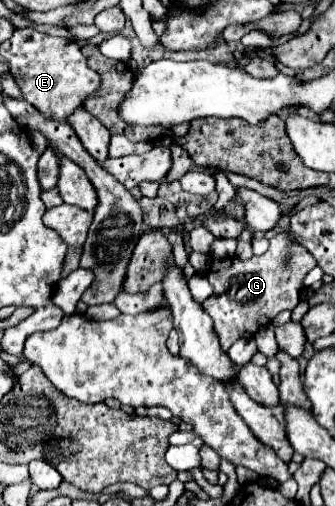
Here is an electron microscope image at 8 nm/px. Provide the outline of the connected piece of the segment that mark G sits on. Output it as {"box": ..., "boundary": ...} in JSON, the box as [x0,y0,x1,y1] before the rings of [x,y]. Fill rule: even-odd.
{"box":[203,233,317,351],"boundary":[[[279,233],[271,239],[271,247],[261,257],[253,257],[249,261],[241,261],[239,257],[211,261],[207,279],[213,285],[215,293],[203,303],[203,309],[211,315],[215,323],[215,333],[219,337],[223,351],[229,351],[229,347],[237,339],[253,337],[259,331],[259,327],[269,325],[285,309],[293,311],[299,303],[303,279],[317,263],[303,245],[295,245],[295,253],[289,261],[287,251],[291,251],[289,239],[287,235]]]}

